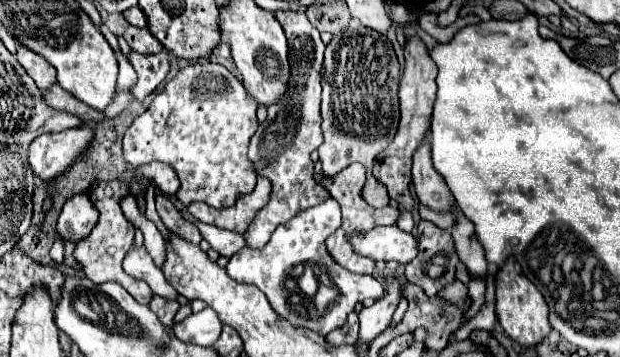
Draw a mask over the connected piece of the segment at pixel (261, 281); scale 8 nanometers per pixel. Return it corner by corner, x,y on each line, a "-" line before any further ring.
327,198
323,204
307,208
293,216
287,224
277,226
265,248
243,248
231,256
227,272
245,284
257,286
273,306
273,310
295,326
305,326
321,336
341,328
347,314
365,298
383,296
383,286
371,274
355,274
341,268
325,248
327,236
341,226
339,202

